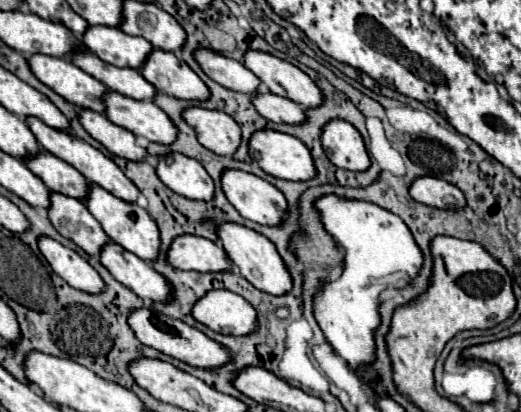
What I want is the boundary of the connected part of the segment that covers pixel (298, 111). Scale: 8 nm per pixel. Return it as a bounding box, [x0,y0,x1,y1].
[250,92,304,124]

